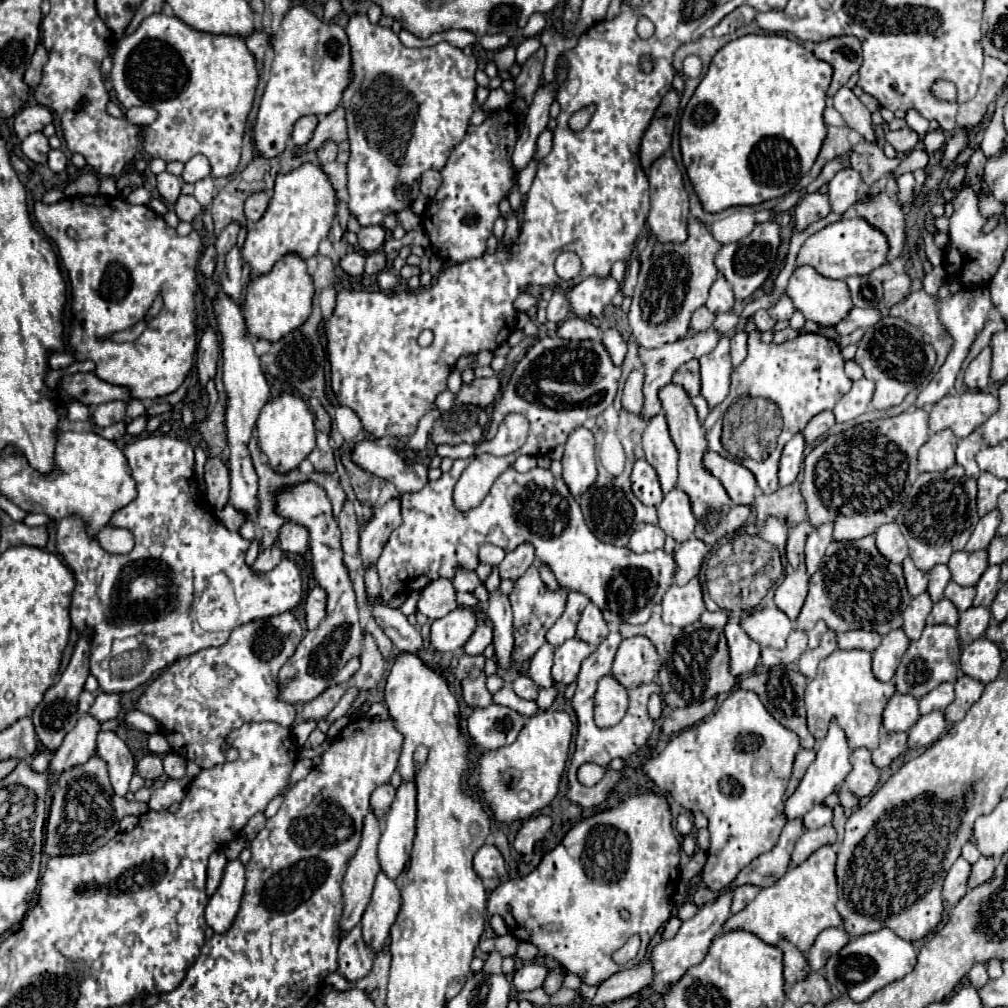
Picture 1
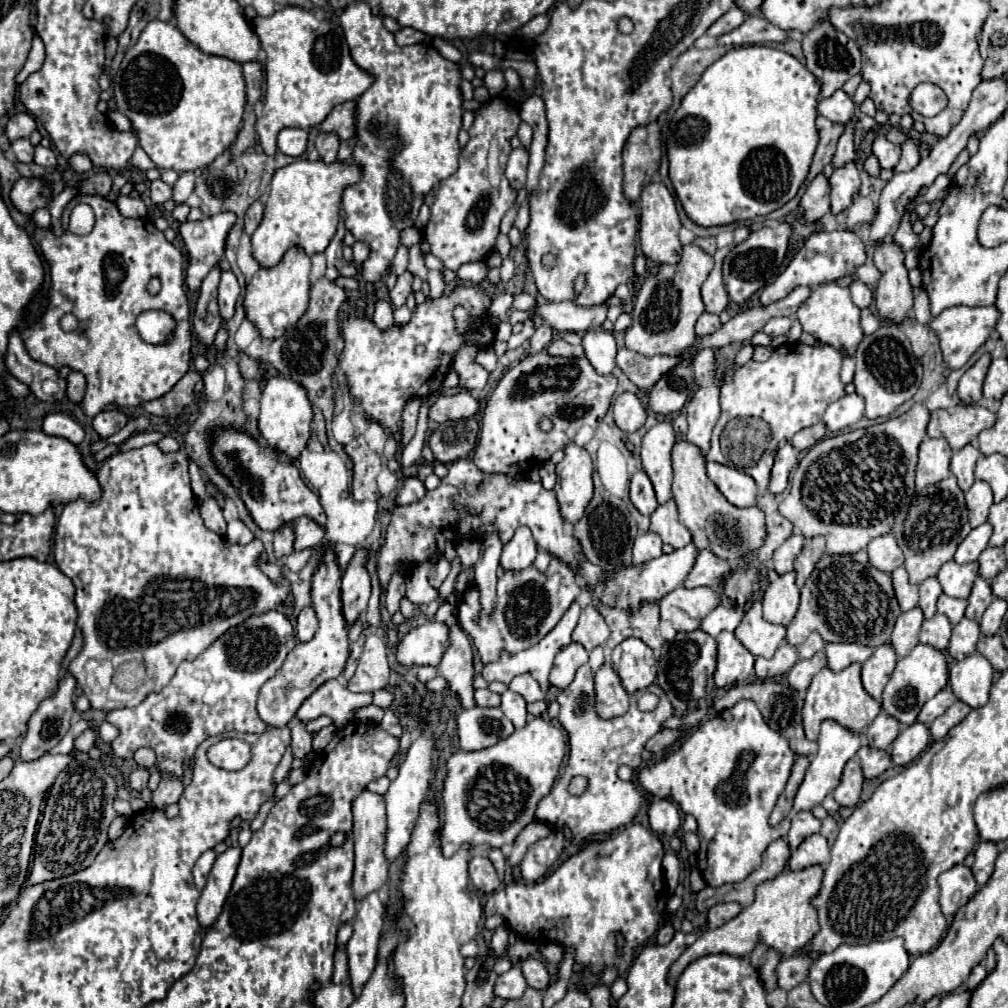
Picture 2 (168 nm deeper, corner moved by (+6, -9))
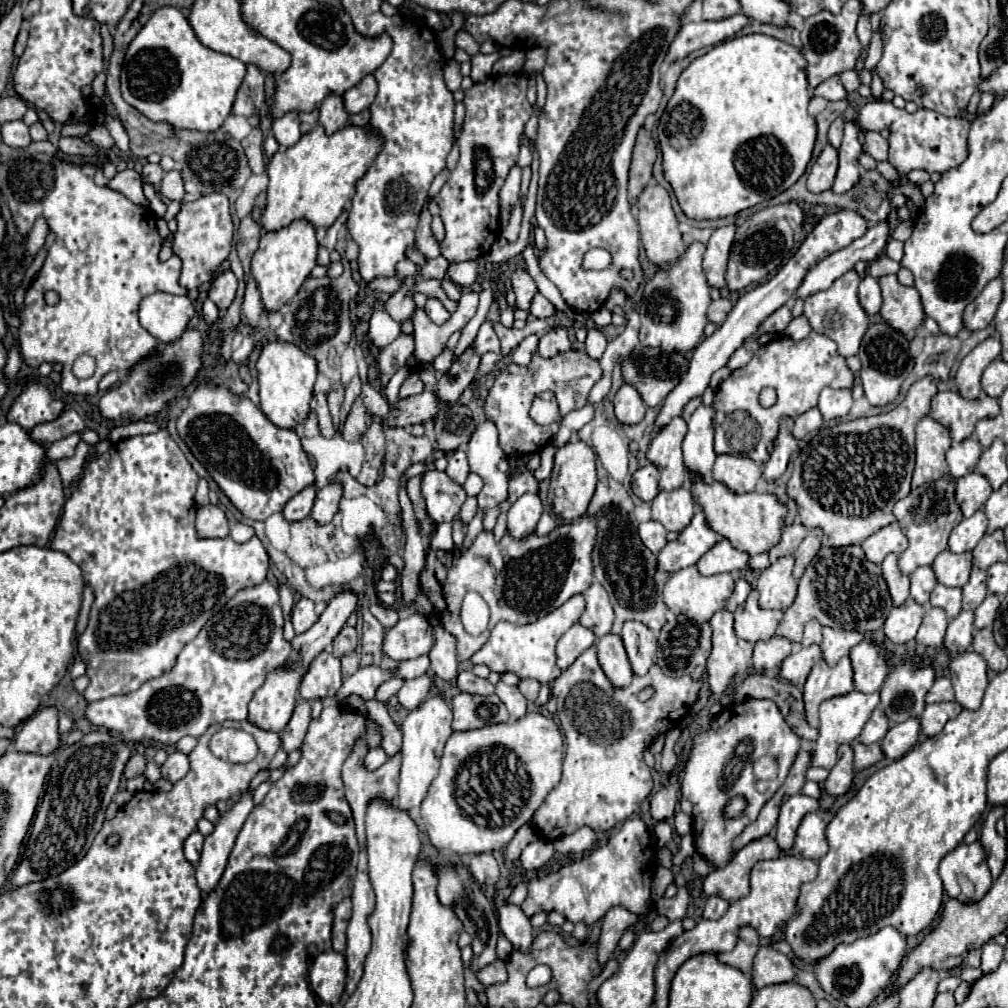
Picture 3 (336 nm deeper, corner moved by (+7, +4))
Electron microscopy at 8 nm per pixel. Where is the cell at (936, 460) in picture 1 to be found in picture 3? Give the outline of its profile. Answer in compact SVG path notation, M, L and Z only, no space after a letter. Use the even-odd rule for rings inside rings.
M924 417L916 425L916 469L912 487L940 479L948 471L944 453L950 447L950 433L932 417Z

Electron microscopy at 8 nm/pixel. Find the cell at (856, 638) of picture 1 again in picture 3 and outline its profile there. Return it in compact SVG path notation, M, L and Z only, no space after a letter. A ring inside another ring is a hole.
M824 627L822 633L824 633L824 639L822 639L820 647L822 647L824 659L830 667L834 667L834 663L838 663L838 659L848 655L850 649L856 647L864 639L864 635L858 633L858 631L844 631L844 629Z

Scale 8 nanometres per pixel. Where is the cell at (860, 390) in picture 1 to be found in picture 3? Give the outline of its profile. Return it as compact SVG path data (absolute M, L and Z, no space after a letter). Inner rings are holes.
M824 389L818 401L818 409L826 421L846 417L852 405L854 405L854 399L850 389Z

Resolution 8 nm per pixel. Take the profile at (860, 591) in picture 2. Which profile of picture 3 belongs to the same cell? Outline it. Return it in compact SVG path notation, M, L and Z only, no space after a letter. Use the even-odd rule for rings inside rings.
M860 545L822 547L800 577L796 601L784 611L784 619L778 625L776 635L798 643L802 639L802 629L810 619L818 619L820 625L832 629L874 633L882 629L892 607L894 605L888 593L888 585L882 577L882 567L870 563Z

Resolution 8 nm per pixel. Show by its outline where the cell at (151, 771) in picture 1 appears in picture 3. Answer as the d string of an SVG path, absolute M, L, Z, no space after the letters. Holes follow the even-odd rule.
M132 755L130 761L126 763L126 769L124 769L124 777L130 779L130 777L138 777L142 775L146 769L146 759L144 755Z

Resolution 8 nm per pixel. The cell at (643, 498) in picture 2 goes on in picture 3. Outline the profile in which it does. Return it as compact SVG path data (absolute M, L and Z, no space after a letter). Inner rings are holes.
M652 463L640 467L632 475L634 495L638 495L642 501L652 501L658 495L658 475L660 475L660 471Z

